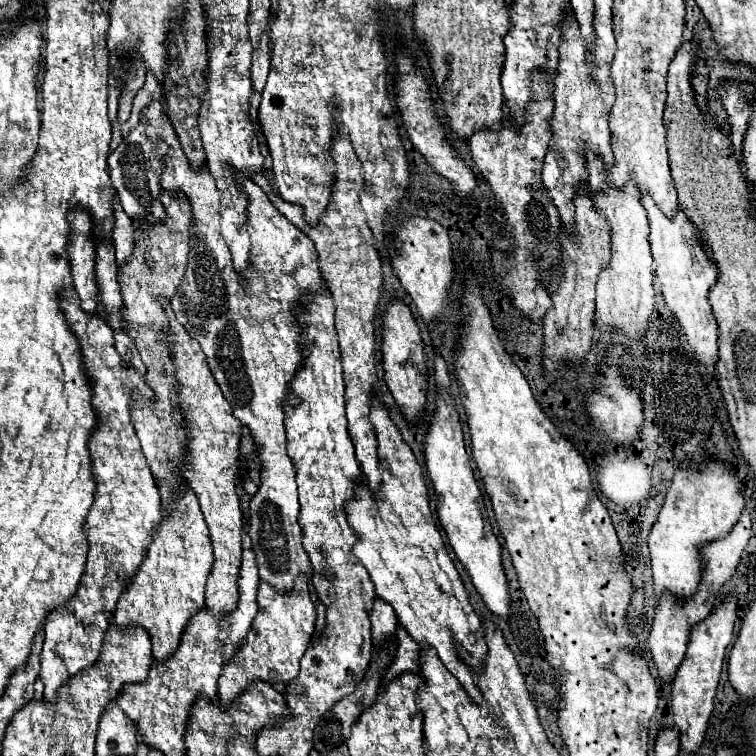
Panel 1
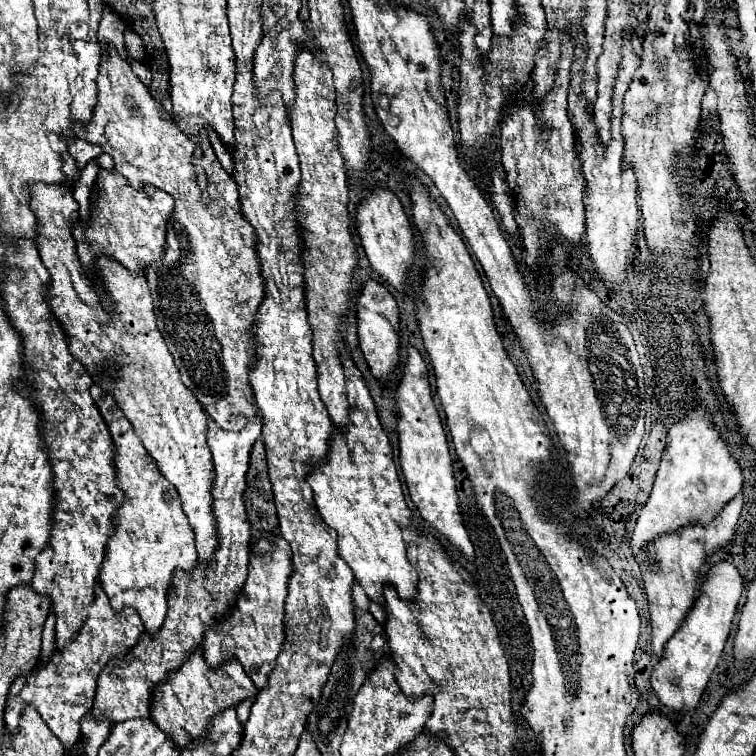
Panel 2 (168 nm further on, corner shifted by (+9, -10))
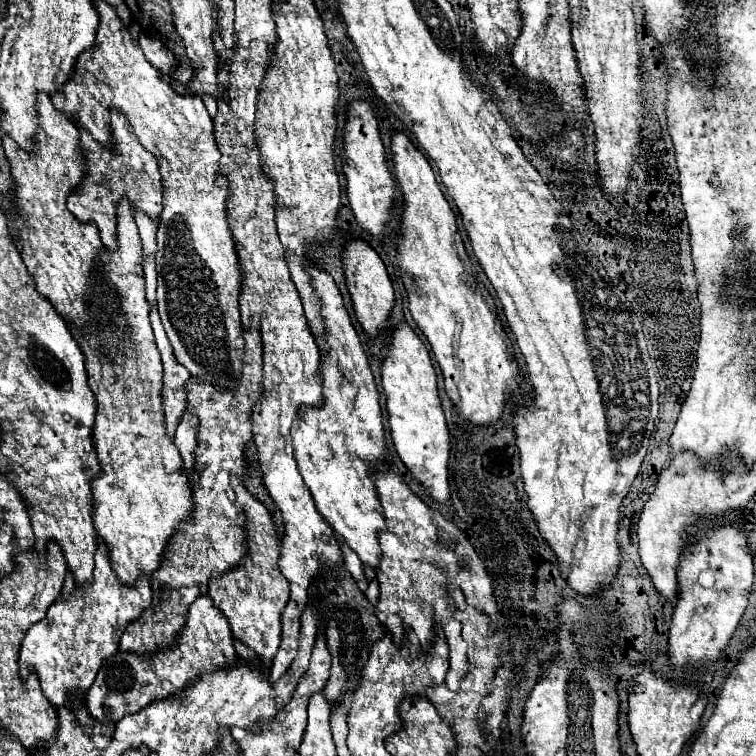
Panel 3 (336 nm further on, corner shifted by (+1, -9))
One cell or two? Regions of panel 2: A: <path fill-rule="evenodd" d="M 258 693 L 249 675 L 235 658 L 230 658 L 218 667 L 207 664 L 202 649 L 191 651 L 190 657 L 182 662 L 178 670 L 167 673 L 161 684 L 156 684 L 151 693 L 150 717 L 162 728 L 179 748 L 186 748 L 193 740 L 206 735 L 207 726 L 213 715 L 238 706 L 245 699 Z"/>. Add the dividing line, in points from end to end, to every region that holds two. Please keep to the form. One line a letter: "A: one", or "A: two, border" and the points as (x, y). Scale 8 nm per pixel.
A: one

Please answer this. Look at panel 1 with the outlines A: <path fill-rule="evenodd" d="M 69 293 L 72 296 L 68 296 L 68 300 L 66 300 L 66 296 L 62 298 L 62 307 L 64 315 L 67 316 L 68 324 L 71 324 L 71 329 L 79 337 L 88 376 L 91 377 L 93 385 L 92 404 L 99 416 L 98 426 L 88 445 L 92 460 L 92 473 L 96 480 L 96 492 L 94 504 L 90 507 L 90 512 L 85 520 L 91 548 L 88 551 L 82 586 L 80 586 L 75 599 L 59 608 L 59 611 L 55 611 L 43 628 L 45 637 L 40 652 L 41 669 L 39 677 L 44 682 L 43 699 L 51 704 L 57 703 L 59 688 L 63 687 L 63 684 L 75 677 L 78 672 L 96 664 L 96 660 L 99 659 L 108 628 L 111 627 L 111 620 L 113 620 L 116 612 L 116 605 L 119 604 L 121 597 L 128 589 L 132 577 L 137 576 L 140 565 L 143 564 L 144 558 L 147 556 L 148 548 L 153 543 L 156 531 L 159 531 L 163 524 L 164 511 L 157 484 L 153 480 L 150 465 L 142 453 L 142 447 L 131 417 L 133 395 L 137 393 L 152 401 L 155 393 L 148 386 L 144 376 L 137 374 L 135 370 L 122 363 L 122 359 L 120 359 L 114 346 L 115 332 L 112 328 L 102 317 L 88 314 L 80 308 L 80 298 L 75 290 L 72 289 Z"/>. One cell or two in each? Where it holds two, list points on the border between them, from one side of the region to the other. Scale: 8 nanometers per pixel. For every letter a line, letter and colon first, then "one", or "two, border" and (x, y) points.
A: one

